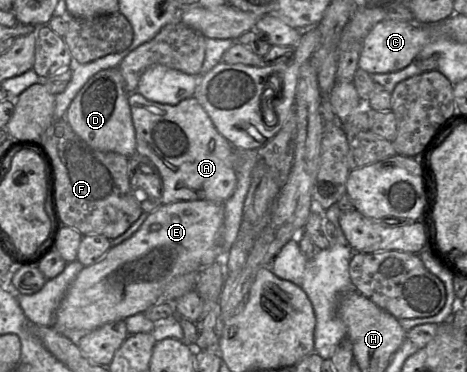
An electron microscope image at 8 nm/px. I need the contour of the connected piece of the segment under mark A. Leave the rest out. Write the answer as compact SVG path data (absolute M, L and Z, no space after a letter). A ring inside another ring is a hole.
M133 92L128 101L136 133L136 152L154 164L162 181L162 204L195 200L224 203L233 195L237 184L235 148L217 131L195 96L170 105L149 101L140 93Z

